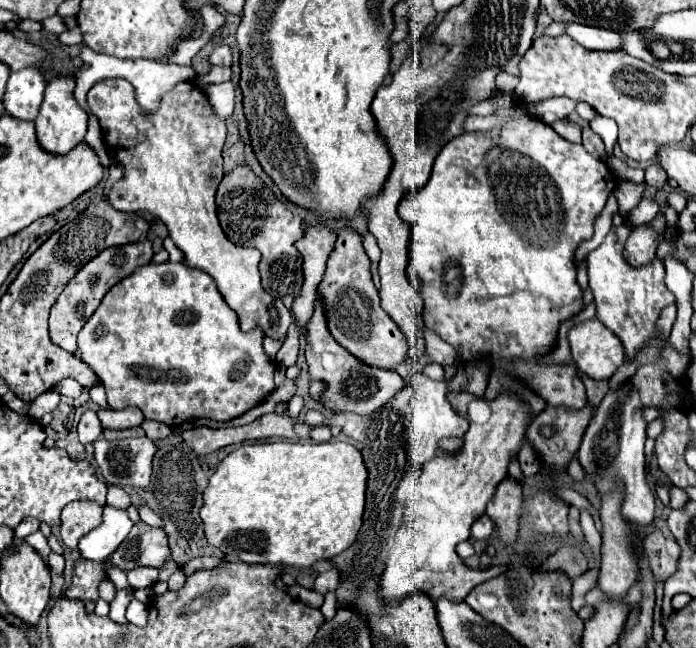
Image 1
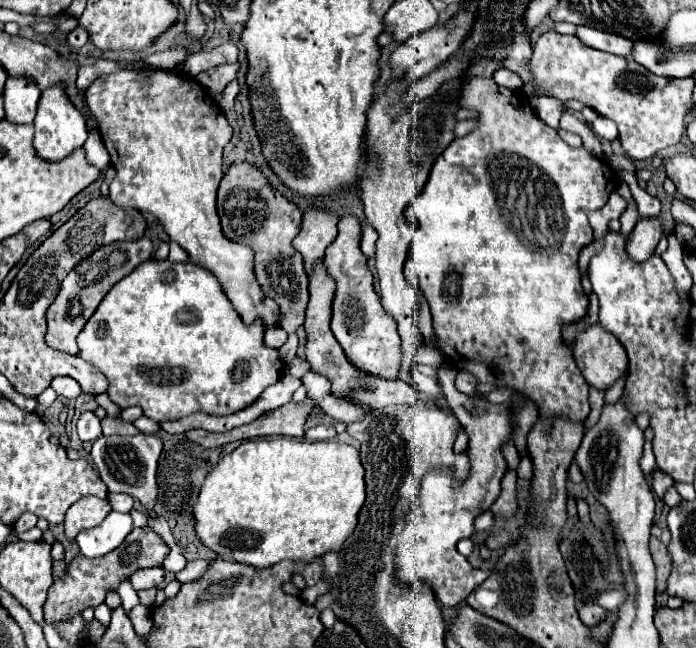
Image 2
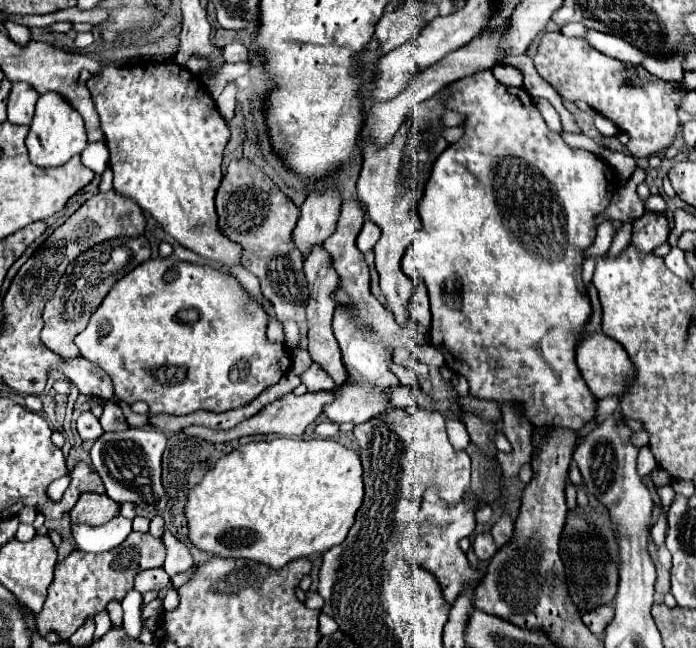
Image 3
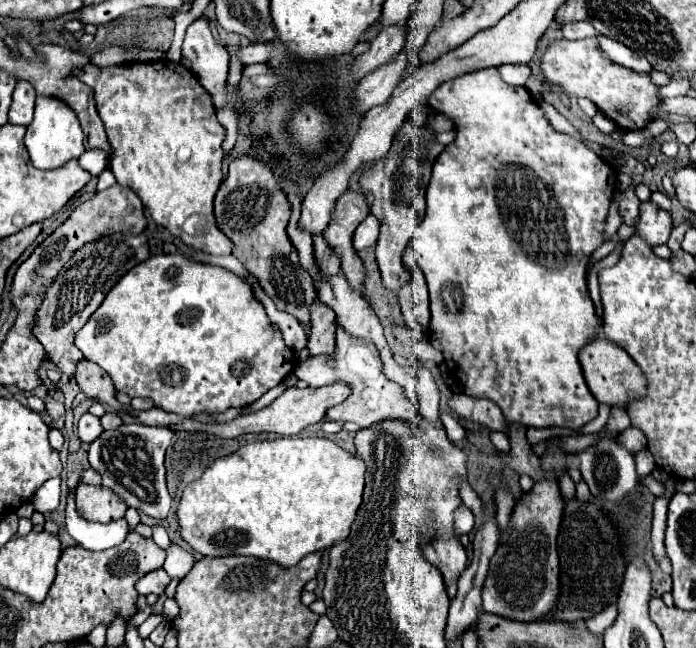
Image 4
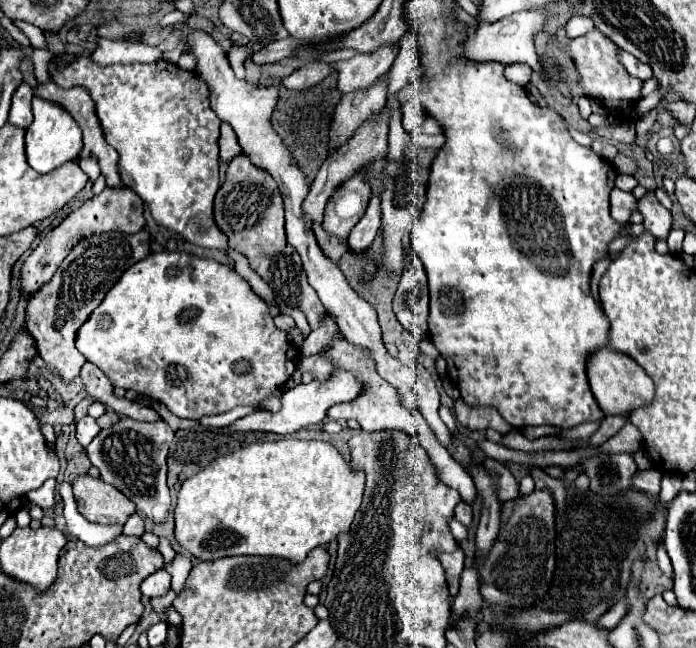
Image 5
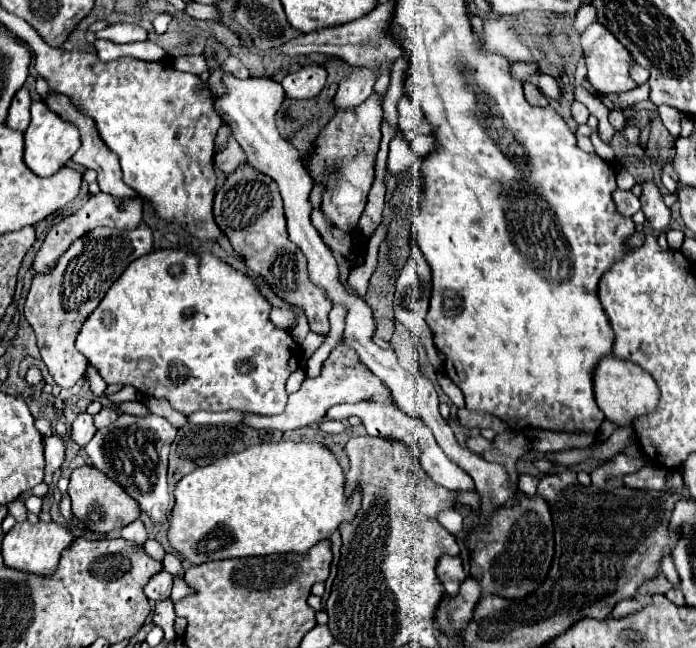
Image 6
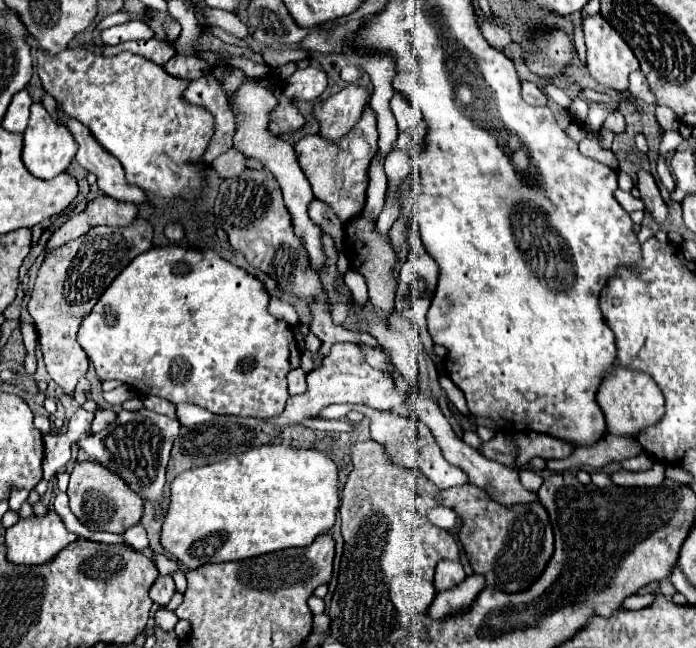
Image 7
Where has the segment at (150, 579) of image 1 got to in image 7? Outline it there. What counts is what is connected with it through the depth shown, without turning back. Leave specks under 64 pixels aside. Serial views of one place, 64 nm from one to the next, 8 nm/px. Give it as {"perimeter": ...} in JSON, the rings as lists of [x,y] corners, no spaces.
{"perimeter":[[[158,576],[150,588],[150,598],[158,604],[158,606],[166,606],[172,598],[172,594],[176,592],[174,580],[172,576]]]}

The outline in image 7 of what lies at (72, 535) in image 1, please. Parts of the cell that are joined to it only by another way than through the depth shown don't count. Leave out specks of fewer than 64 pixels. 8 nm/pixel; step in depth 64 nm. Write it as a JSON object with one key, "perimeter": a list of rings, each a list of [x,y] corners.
{"perimeter":[[[78,462],[74,466],[70,474],[68,496],[70,496],[70,508],[74,516],[90,530],[122,534],[126,528],[140,522],[144,510],[144,500],[138,494],[134,494],[124,484],[124,480],[120,480],[120,476],[108,472],[108,468],[96,462]]]}

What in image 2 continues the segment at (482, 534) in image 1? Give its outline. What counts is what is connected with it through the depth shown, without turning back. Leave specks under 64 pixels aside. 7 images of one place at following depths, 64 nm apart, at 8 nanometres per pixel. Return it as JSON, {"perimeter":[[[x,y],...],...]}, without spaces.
{"perimeter":[[[486,510],[484,514],[480,514],[478,518],[476,518],[476,522],[474,522],[474,526],[476,526],[476,532],[488,532],[490,528],[492,528],[492,524],[494,524],[494,516]]]}

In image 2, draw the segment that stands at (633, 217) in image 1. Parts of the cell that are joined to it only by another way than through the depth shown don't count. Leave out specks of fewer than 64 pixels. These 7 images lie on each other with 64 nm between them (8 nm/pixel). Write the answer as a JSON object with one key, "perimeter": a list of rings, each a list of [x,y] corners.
{"perimeter":[[[636,188],[632,190],[636,202],[638,202],[638,214],[640,218],[646,218],[646,216],[656,216],[660,212],[660,200],[656,196],[646,194],[646,190],[642,188]]]}

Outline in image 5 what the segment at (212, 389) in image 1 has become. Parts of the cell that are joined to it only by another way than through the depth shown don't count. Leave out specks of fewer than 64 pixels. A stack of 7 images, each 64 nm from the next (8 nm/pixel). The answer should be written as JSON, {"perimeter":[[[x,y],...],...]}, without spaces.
{"perimeter":[[[156,252],[156,254],[150,254],[148,258],[136,262],[132,268],[128,268],[128,272],[124,272],[124,276],[114,284],[112,292],[108,292],[108,296],[102,300],[100,308],[96,308],[96,312],[92,312],[92,316],[78,330],[76,348],[84,354],[84,358],[88,362],[96,364],[110,378],[110,382],[114,386],[124,388],[124,390],[134,390],[140,396],[158,400],[172,414],[176,414],[180,418],[202,418],[202,416],[212,416],[212,414],[224,414],[236,406],[262,404],[262,402],[264,402],[266,410],[278,410],[280,408],[278,406],[280,404],[278,388],[292,376],[292,372],[296,370],[296,362],[298,362],[298,348],[290,346],[286,342],[286,332],[274,326],[272,316],[268,314],[266,302],[254,294],[250,284],[242,276],[238,276],[236,270],[232,270],[230,266],[224,266],[216,260],[196,258],[196,256],[190,256],[184,252]]]}

